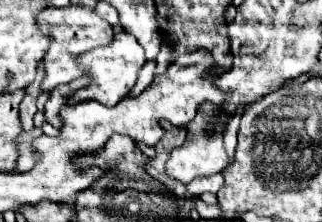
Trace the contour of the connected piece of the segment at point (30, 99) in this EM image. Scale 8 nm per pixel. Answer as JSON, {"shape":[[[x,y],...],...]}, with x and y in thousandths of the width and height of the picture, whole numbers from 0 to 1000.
{"shape":[[[118,302],[118,329],[112,329],[112,356],[99,365],[99,383],[81,401],[81,428],[62,464],[62,545],[75,563],[75,581],[99,581],[99,536],[106,536],[106,509],[112,509],[112,428],[124,419],[124,374],[137,356],[137,320],[130,302]]]}

